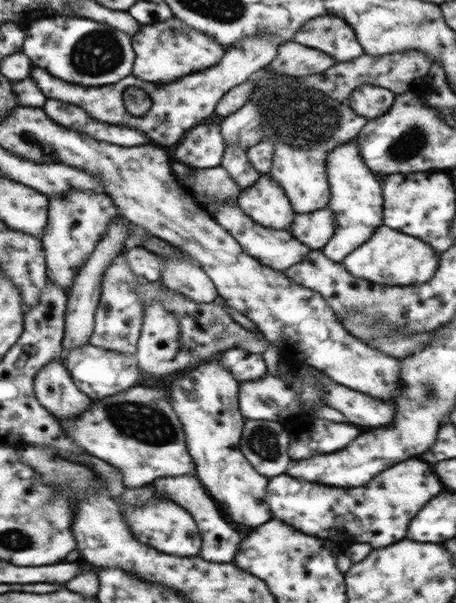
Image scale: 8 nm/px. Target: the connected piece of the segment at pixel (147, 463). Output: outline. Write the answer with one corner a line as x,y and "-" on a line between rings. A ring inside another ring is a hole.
137,385
126,392
94,400
94,402
74,420
57,420
64,428
64,432
73,440
76,446
85,450
87,454
96,456
108,462
123,475
126,487
136,488
145,486
157,478
169,476
190,475
195,472
193,458
187,448
185,432
179,421
171,401
166,397
166,390
162,386
144,387

